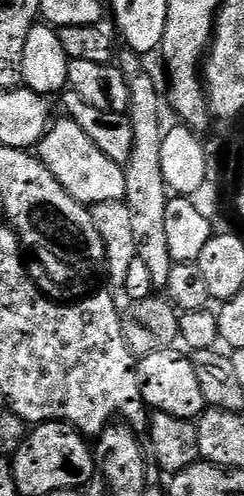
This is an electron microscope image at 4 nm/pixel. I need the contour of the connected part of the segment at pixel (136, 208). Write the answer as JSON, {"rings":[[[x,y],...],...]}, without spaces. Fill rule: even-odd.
{"rings":[[[122,50],[117,53],[116,56],[117,63],[120,65],[122,73],[126,76],[126,81],[128,82],[128,90],[130,91],[130,111],[128,113],[128,119],[132,130],[134,131],[134,141],[132,142],[132,154],[130,155],[130,161],[124,165],[126,169],[126,199],[124,203],[128,206],[128,210],[132,213],[132,235],[134,235],[136,241],[136,254],[138,255],[137,260],[144,262],[144,266],[148,266],[148,274],[152,277],[152,282],[154,283],[155,289],[165,290],[168,286],[168,274],[172,274],[172,266],[175,264],[172,254],[168,254],[168,238],[164,233],[168,231],[164,226],[164,210],[168,210],[168,202],[171,197],[168,195],[168,189],[166,183],[164,182],[164,170],[160,170],[160,150],[162,149],[162,137],[164,135],[164,127],[162,128],[162,108],[164,112],[164,104],[158,101],[158,84],[149,76],[148,73],[142,69],[143,61],[140,59],[138,53],[129,50]]]}

